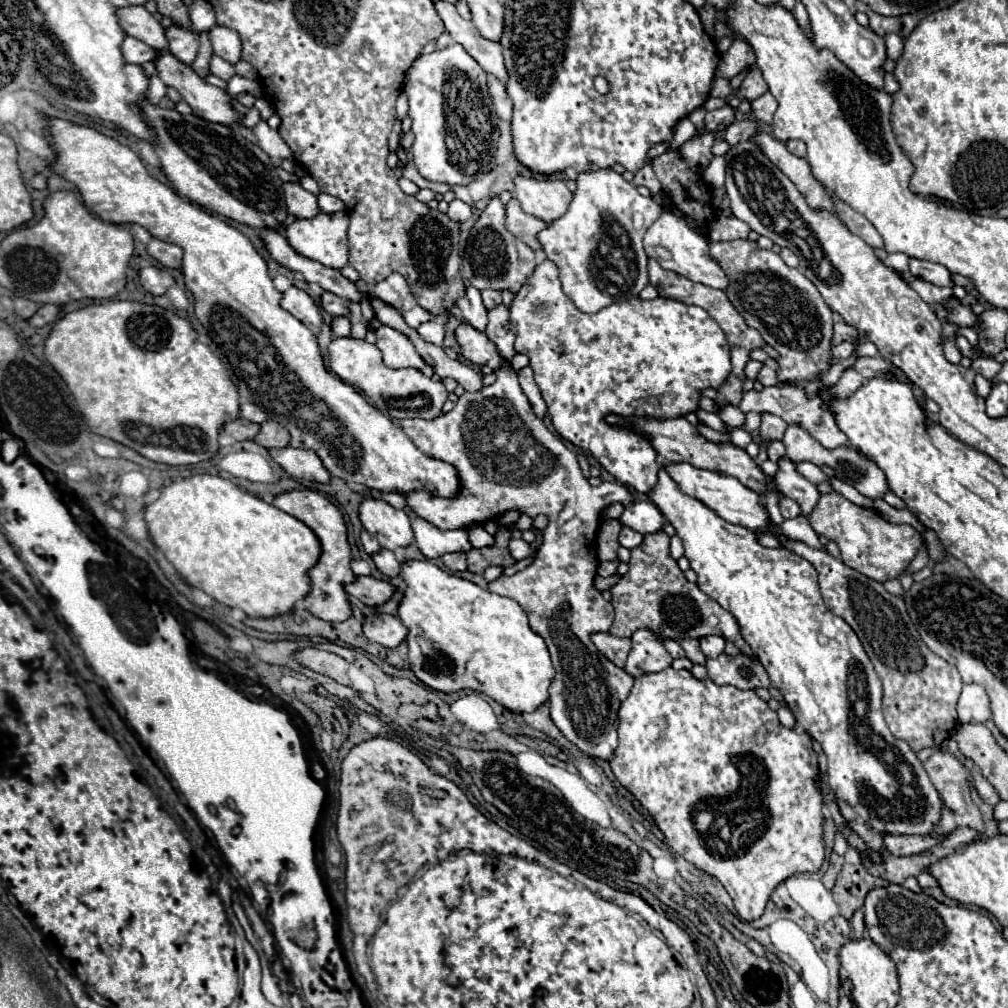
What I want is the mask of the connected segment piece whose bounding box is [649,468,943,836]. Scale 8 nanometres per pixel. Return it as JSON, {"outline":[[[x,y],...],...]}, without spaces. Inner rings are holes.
{"outline":[[[665,468],[659,470],[659,482],[649,500],[675,526],[677,536],[683,540],[685,556],[699,576],[697,586],[737,618],[741,636],[765,666],[771,684],[789,702],[797,724],[821,744],[829,758],[827,784],[835,796],[847,802],[877,832],[933,836],[941,820],[943,800],[911,746],[905,740],[897,740],[887,728],[881,714],[881,680],[853,628],[825,608],[815,568],[787,548],[761,546],[749,528],[721,520],[699,500],[685,496]]]}

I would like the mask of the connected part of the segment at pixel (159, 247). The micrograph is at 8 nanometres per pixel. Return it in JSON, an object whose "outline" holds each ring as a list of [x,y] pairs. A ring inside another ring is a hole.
{"outline":[[[153,238],[149,244],[147,244],[147,252],[157,260],[161,262],[165,268],[181,268],[181,256],[183,256],[183,250],[175,244],[169,244],[169,242],[161,242],[157,238]]]}

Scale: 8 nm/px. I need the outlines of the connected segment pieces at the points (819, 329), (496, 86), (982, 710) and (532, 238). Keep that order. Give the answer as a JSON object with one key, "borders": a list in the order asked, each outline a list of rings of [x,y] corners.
{"borders":[[[[749,240],[711,242],[711,256],[733,276],[733,284],[725,290],[729,300],[733,300],[735,308],[745,316],[747,324],[757,328],[761,336],[765,336],[765,342],[781,354],[781,368],[777,372],[781,382],[817,380],[819,374],[829,370],[833,312],[811,280],[797,268],[787,266],[779,254],[761,250]]],[[[489,76],[489,90],[491,90],[491,98],[493,104],[497,108],[497,114],[505,120],[511,122],[511,114],[513,114],[513,102],[505,92],[505,86],[499,80],[493,80],[493,76]]],[[[965,684],[957,702],[959,722],[987,722],[991,718],[991,702],[983,686]]],[[[511,198],[505,204],[505,210],[507,210],[507,214],[505,214],[505,226],[507,226],[507,230],[513,236],[517,236],[521,242],[525,242],[527,246],[531,246],[533,250],[541,250],[541,248],[537,248],[537,232],[541,232],[541,228],[545,228],[547,222],[537,220],[535,216],[525,214],[515,198]]]]}

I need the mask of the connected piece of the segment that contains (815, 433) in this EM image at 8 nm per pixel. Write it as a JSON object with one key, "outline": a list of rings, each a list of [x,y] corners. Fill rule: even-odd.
{"outline":[[[771,386],[771,388],[763,388],[761,392],[757,390],[751,390],[751,392],[745,392],[741,404],[739,404],[741,412],[757,412],[757,414],[763,414],[763,412],[771,412],[779,418],[783,418],[787,424],[799,424],[801,428],[805,428],[817,442],[821,442],[821,446],[825,448],[839,448],[839,446],[847,446],[849,440],[847,436],[839,430],[837,422],[835,422],[835,414],[825,406],[825,402],[821,400],[819,394],[813,394],[813,396],[807,396],[805,388],[803,386],[785,386],[785,388],[779,388],[779,386]]]}

